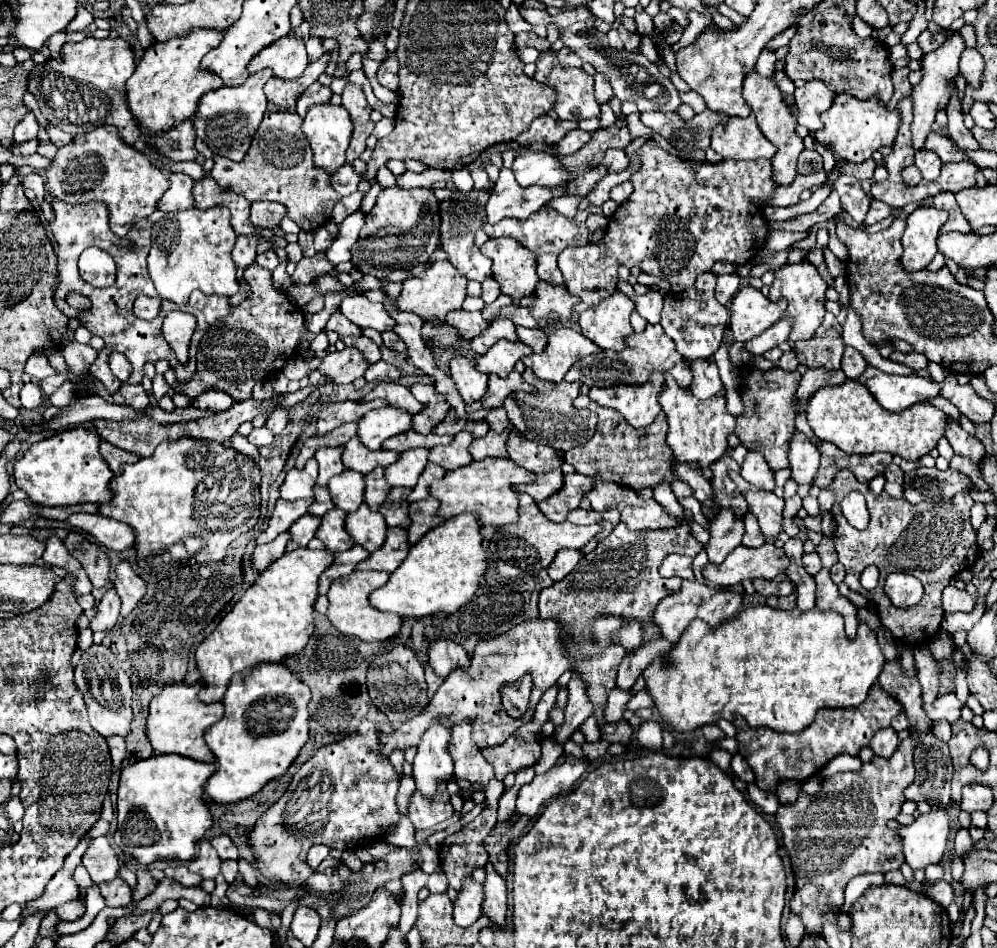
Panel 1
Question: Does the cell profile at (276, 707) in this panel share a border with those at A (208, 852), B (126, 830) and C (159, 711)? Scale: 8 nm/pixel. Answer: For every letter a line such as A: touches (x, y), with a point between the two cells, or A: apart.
A: apart
B: touches (207, 781)
C: touches (209, 727)

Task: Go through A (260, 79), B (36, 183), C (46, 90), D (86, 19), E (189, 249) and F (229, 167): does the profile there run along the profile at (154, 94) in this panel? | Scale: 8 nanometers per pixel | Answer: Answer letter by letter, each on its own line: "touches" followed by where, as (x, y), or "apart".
A: touches (201, 98)
B: apart
C: touches (127, 102)
D: apart
E: apart
F: apart

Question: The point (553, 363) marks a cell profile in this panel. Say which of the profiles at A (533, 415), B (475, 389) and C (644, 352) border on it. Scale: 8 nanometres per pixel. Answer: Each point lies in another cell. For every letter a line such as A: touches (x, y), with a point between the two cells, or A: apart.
A: touches (543, 379)
B: apart
C: touches (578, 361)

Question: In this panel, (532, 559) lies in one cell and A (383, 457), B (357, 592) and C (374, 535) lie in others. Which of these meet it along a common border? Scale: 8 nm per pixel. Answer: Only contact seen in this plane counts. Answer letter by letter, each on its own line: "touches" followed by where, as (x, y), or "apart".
A: apart
B: apart
C: apart

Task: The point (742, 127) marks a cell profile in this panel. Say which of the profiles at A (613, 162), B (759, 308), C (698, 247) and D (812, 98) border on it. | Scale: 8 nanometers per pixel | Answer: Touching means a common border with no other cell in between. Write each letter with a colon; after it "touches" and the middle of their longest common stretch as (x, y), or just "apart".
A: apart
B: apart
C: touches (747, 159)
D: apart

